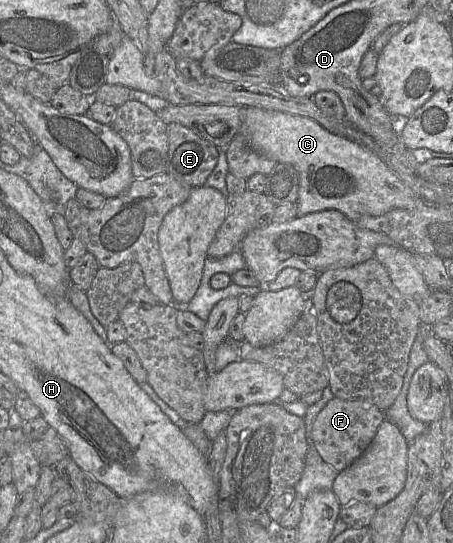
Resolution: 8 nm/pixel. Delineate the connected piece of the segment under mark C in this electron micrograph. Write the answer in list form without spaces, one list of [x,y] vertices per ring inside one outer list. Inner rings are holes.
[[[259,107],[243,108],[243,122],[239,133],[251,147],[276,163],[291,164],[299,173],[296,217],[335,209],[351,221],[357,221],[365,215],[380,216],[393,209],[412,209],[422,200],[377,155],[353,141],[328,132],[316,121]]]

